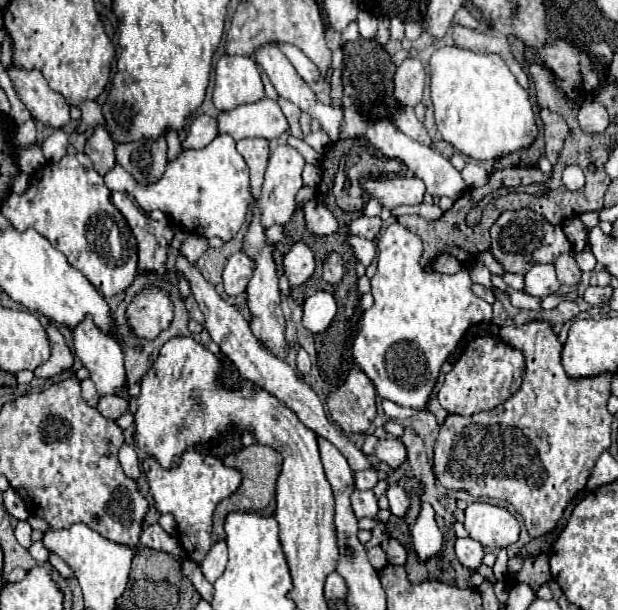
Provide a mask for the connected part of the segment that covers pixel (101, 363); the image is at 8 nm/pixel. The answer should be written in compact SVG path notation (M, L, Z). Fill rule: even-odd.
M86 318L74 328L74 348L76 356L90 372L90 380L94 382L98 396L118 394L124 390L124 352L114 336L108 336L96 328L92 318Z

